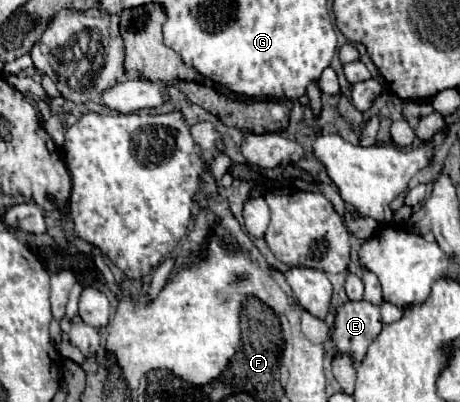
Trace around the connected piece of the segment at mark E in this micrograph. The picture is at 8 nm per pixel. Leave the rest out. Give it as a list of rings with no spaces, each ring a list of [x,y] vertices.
[[[345,302],[335,314],[333,344],[337,352],[351,352],[359,366],[369,344],[379,336],[383,324],[379,306],[369,302]]]

